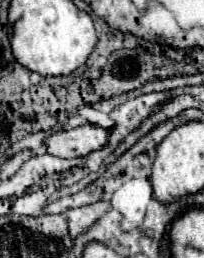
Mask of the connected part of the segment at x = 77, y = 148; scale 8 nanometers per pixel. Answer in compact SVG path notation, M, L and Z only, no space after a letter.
M87 124L71 130L61 130L51 134L45 140L45 146L49 154L59 156L59 158L77 158L77 156L87 156L89 152L103 148L109 142L109 130Z

